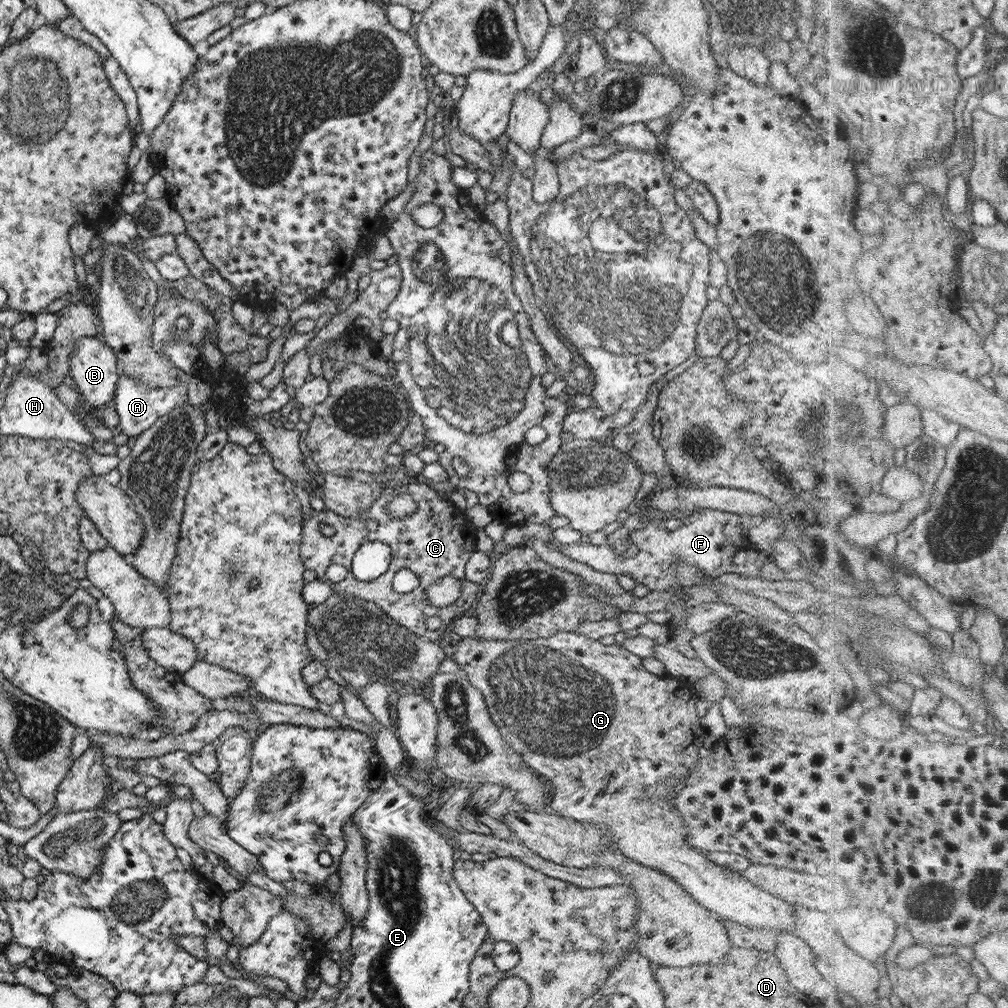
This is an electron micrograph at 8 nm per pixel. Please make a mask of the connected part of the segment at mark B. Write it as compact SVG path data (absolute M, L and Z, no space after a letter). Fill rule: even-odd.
M99 335L80 337L74 344L68 358L68 374L72 378L73 387L81 400L92 407L103 407L105 402L112 400L118 379L116 356L109 350Z

